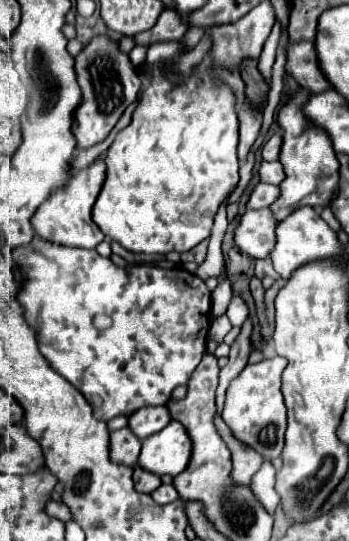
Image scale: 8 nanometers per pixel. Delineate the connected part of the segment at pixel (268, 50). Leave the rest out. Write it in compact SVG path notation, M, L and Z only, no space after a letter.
M276 18L273 30L271 30L271 34L269 34L265 46L263 46L261 58L259 58L259 62L257 62L257 68L259 68L259 72L261 72L261 76L263 76L263 80L265 80L267 84L271 84L271 66L273 66L273 62L275 62L276 59L279 30L281 30L281 24Z

